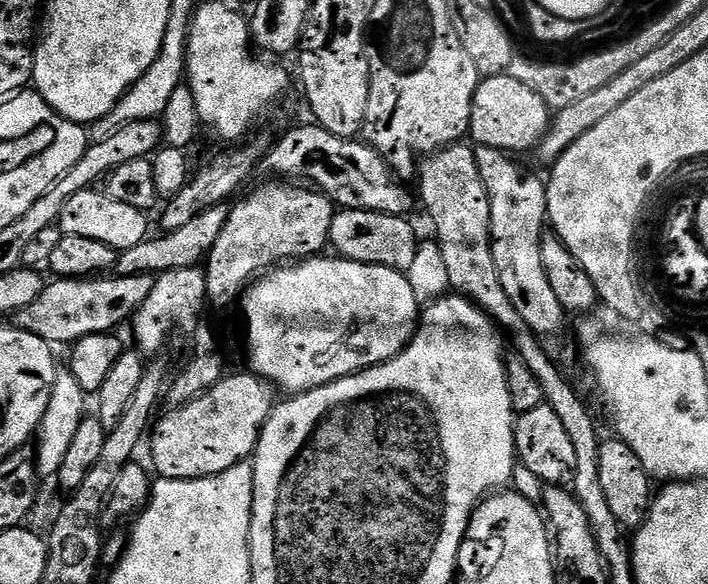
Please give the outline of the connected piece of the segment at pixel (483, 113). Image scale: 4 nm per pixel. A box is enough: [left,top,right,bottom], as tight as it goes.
[470,74,550,154]

